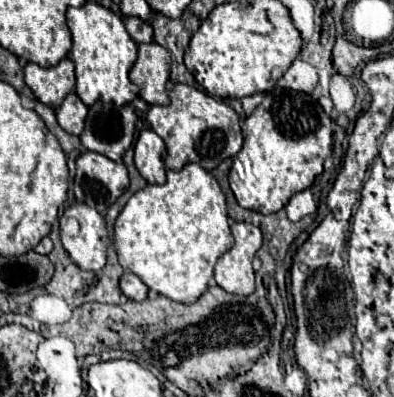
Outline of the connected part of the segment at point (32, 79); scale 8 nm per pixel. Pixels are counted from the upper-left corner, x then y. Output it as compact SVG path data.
M69 57L61 59L53 67L41 67L27 63L25 83L37 95L37 99L49 107L59 107L67 93L75 89L75 67Z

